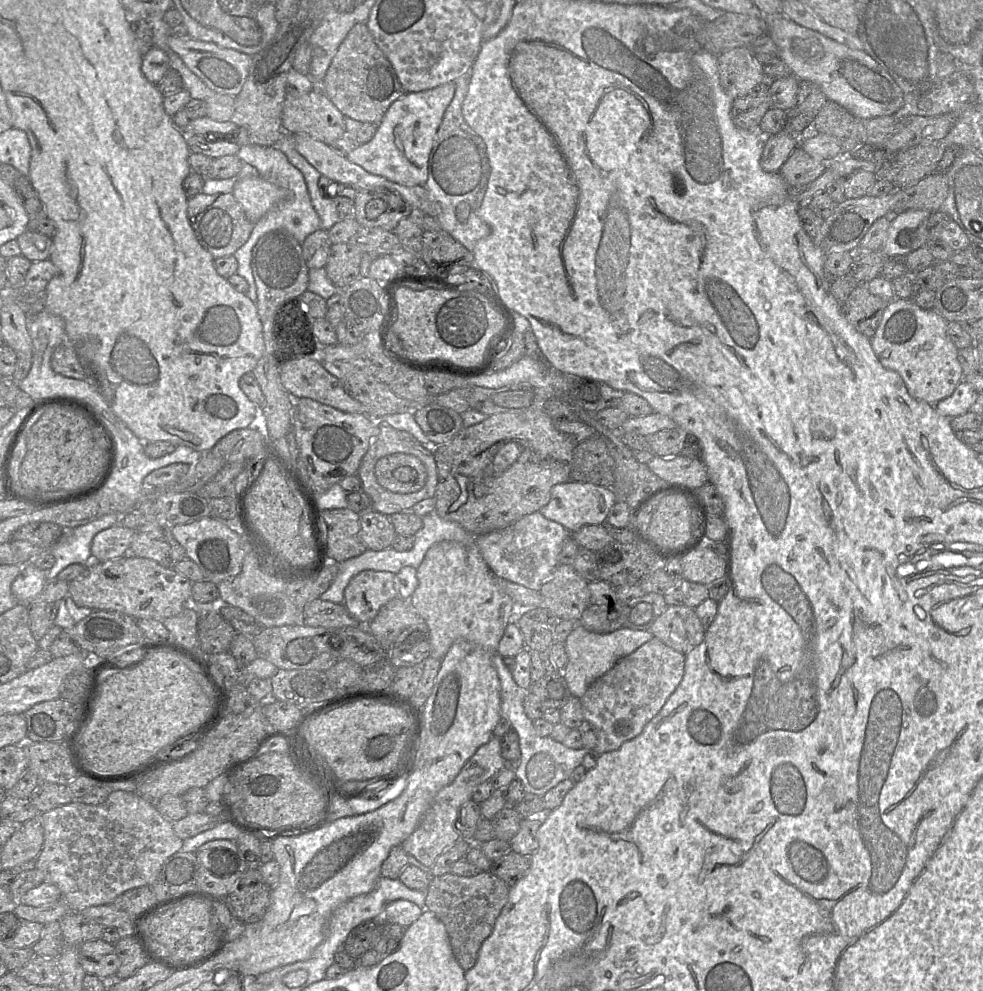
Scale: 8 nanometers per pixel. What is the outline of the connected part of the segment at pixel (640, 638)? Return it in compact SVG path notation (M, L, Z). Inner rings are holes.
M576 624L565 641L568 662L562 670L573 697L581 698L590 685L611 670L619 660L634 652L653 637L650 630L629 628L621 628L608 634L596 634L586 630L580 624Z

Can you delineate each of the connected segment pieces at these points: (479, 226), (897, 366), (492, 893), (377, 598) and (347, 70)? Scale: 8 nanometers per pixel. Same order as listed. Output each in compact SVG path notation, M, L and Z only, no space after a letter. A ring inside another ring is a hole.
M470 71L452 82L455 94L435 135L428 160L428 176L423 186L441 206L441 212L436 217L441 229L472 251L476 243L490 233L489 226L478 216L486 193L489 163L483 140L469 127L462 114Z
M911 299L888 302L879 326L870 338L880 363L897 372L913 398L936 405L949 397L964 379L958 348L947 335L947 321L934 309L923 309Z
M489 871L471 877L447 873L432 878L426 896L426 908L445 925L453 954L464 971L477 961L482 943L490 936L501 910L505 906L510 887Z
M365 570L344 591L344 606L361 624L367 625L380 609L398 597L398 578L391 572Z
M365 23L354 25L340 44L324 77L324 93L345 116L379 124L389 106L405 94L398 76Z

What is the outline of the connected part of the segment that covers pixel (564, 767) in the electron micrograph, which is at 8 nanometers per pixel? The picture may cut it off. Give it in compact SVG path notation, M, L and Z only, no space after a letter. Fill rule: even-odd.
M499 654L492 655L493 665L501 684L501 717L510 722L511 729L516 731L519 736L521 756L519 765L514 770L516 778L522 782L525 792L542 797L561 781L570 779L573 770L582 763L584 756L594 750L569 748L561 742L553 740L550 736L540 736L534 728L533 721L527 717L524 711L524 699L530 690L524 690L517 685L512 672L504 664L504 657Z

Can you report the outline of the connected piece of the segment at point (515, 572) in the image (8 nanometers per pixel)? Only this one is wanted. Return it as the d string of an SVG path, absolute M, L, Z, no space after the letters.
M534 512L503 529L476 536L476 546L494 575L540 591L560 565L559 554L569 535L571 532L561 524L545 518L540 512Z

